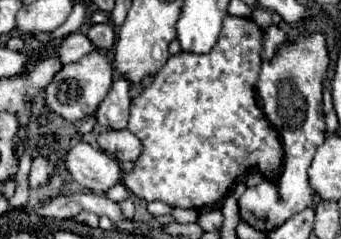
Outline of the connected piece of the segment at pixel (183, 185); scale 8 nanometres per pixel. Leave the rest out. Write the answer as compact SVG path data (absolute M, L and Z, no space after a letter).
M227 16L227 20L223 20L223 28L221 28L219 40L217 40L217 44L213 46L213 50L209 54L179 52L179 54L171 56L161 66L161 70L155 74L153 84L143 94L139 94L137 98L131 100L131 118L129 118L127 130L133 132L141 140L141 144L143 144L143 152L135 160L133 170L127 172L127 174L123 174L123 184L133 192L133 196L137 196L137 198L141 198L145 202L161 200L161 202L169 204L171 208L175 208L175 206L181 206L181 208L203 208L207 204L215 204L215 202L223 200L229 194L233 182L239 176L247 174L249 170L257 170L257 172L261 172L269 180L277 180L279 178L281 164L283 164L283 144L281 144L281 138L275 132L275 128L271 128L271 122L263 116L263 110L257 104L253 82L251 82L251 80L259 78L259 68L261 68L261 28L253 20L249 20L249 18L237 18L237 16Z

